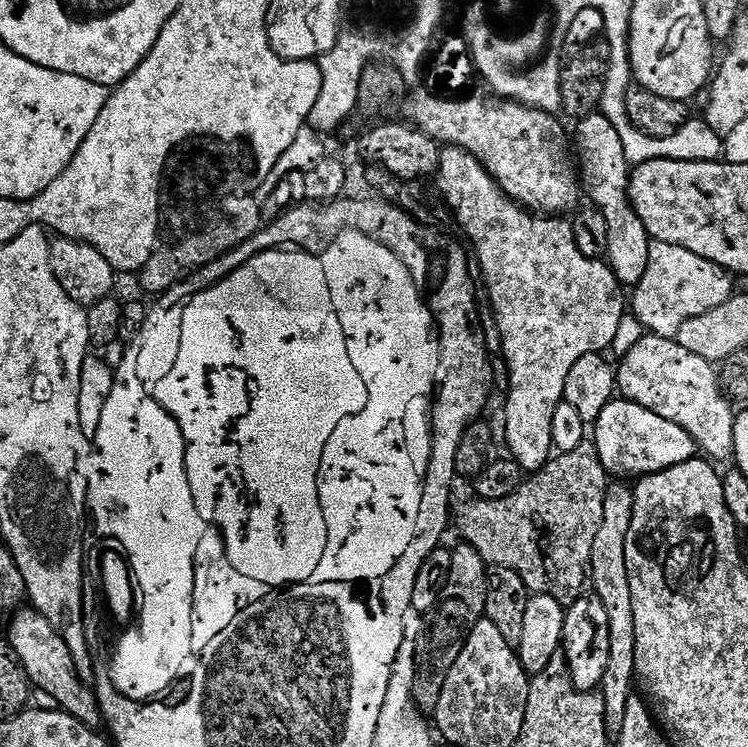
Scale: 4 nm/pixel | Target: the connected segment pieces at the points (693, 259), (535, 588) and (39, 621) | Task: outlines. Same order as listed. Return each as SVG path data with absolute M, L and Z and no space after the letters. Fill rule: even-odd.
M656 242L650 250L646 274L635 285L632 308L651 335L675 340L687 320L714 311L732 299L732 280L729 273L706 258L690 254L690 250L682 250L682 246Z
M579 450L572 453L560 454L555 458L549 460L548 464L540 469L539 472L535 473L531 478L525 479L523 485L519 491L513 493L512 496L508 496L505 500L483 500L483 499L473 499L473 504L468 504L460 512L460 517L455 517L454 524L460 527L460 537L459 539L463 543L469 544L481 555L484 559L486 565L491 566L493 569L498 568L509 568L517 572L522 578L522 582L526 582L529 593L532 594L542 594L542 595L552 595L554 598L563 602L572 602L577 598L583 597L584 592L589 585L592 584L592 559L594 558L594 540L598 538L598 532L600 527L604 522L604 511L606 510L606 500L608 498L608 493L604 491L604 477L608 474L605 469L600 472L600 467L603 466L599 457L595 451L589 450ZM540 512L544 512L544 560L540 560L540 552L536 552L536 538L537 538L537 525L540 524Z
M20 610L11 617L12 632L10 631L10 643L16 651L16 656L22 662L29 681L39 691L47 696L52 696L55 703L65 712L69 712L78 722L82 722L88 728L99 729L102 724L100 701L97 693L80 681L81 673L76 667L74 658L65 642L56 633L49 620L41 612L35 610Z

